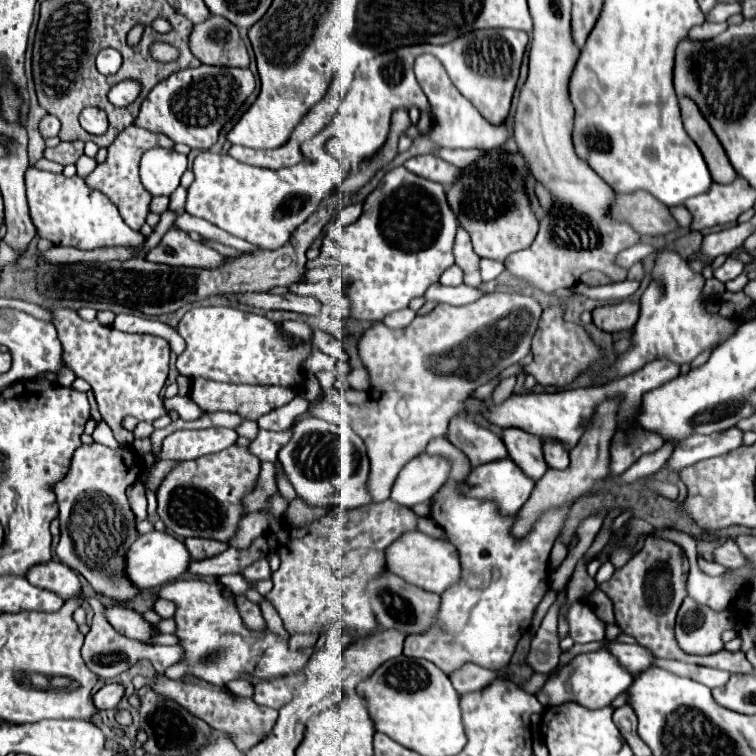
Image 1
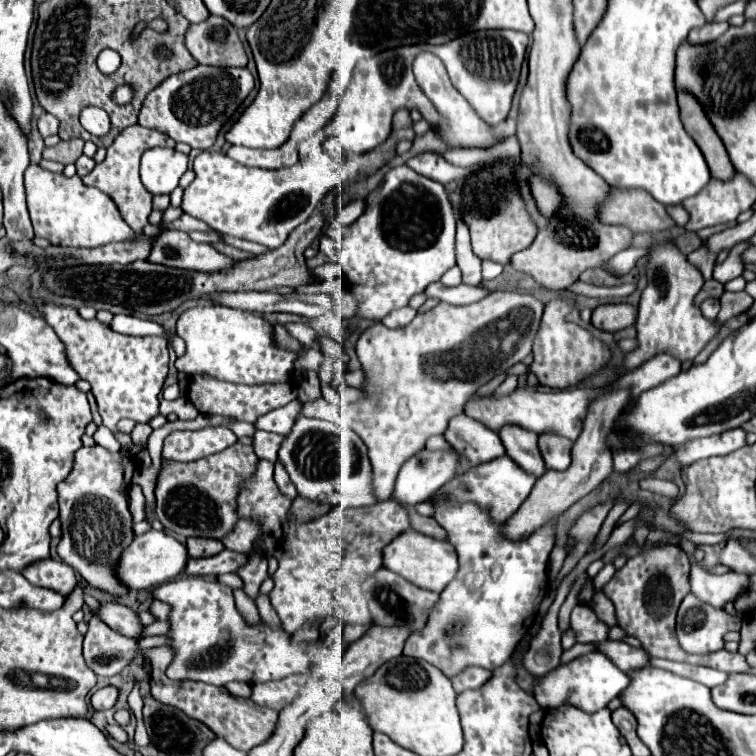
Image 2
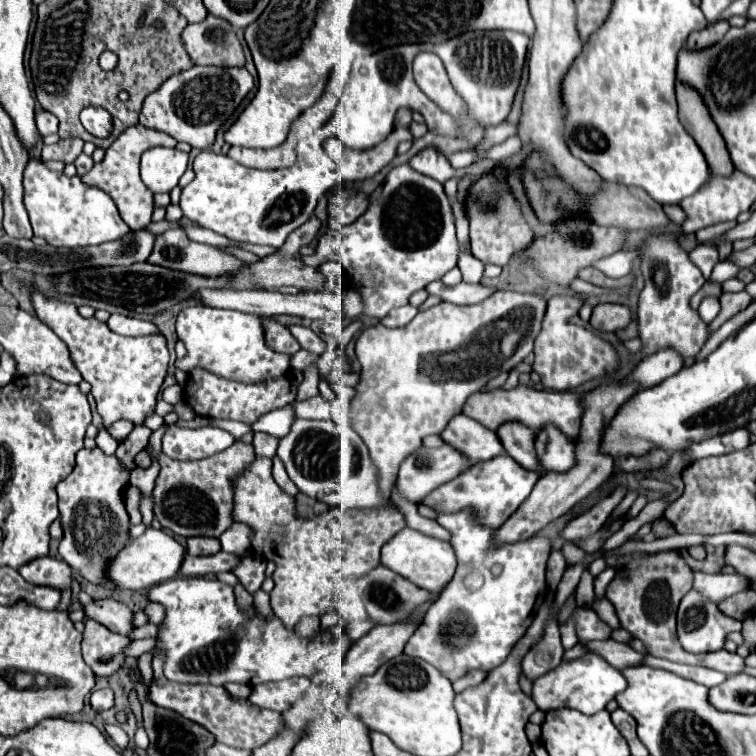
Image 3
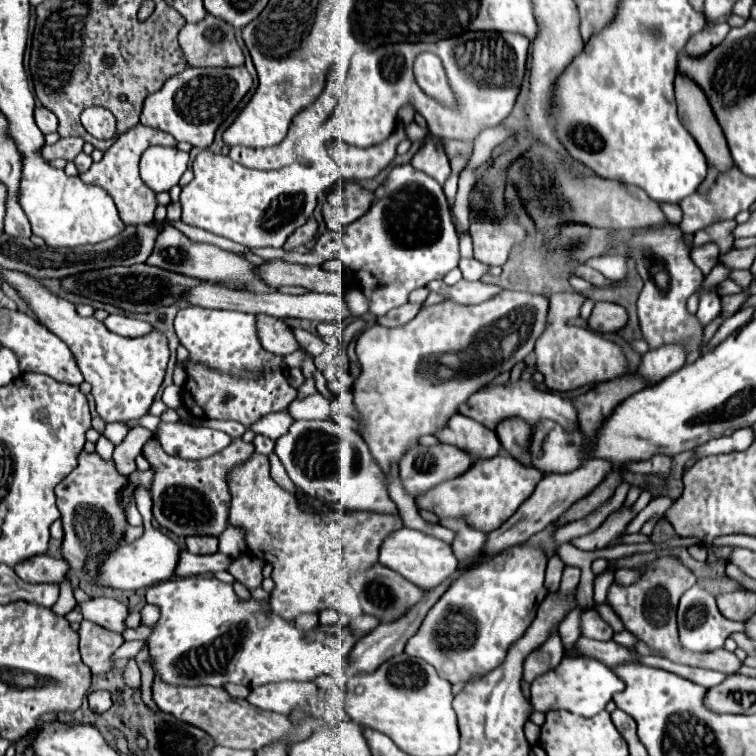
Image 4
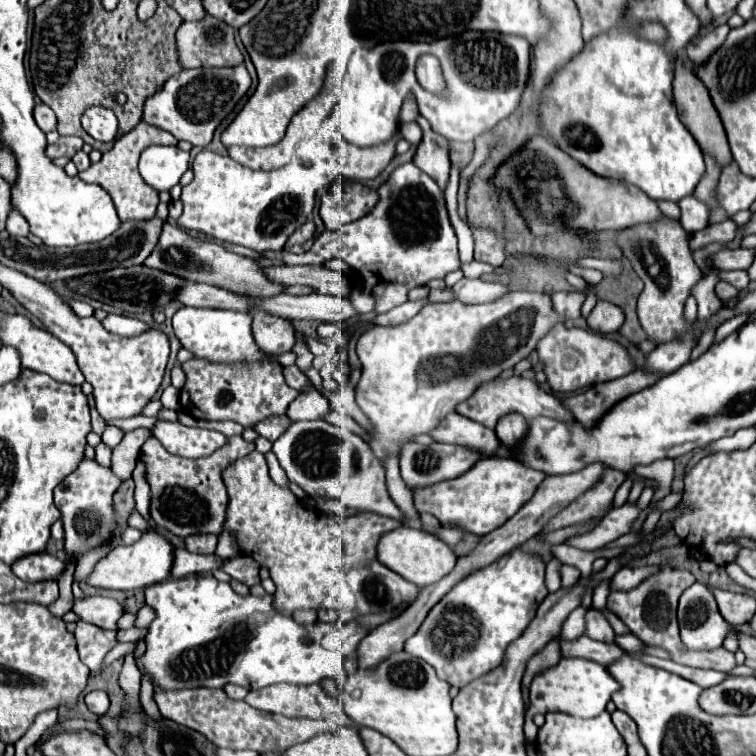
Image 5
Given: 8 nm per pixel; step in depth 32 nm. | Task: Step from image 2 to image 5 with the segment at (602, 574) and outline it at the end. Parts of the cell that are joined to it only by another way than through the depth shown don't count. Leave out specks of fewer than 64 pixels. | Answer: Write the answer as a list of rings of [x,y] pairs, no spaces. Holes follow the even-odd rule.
[[[610,578],[606,580],[600,580],[594,588],[594,596],[592,596],[592,608],[596,610],[602,610],[606,606],[606,598],[608,598],[608,592],[610,592]]]

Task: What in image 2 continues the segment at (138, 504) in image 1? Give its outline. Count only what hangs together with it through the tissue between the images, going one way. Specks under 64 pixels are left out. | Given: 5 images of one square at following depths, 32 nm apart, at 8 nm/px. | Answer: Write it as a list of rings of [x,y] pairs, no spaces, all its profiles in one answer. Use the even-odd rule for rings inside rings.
[[[132,484],[128,488],[128,506],[132,510],[132,516],[134,516],[134,522],[142,522],[146,518],[146,498],[142,494],[142,488],[138,484]]]

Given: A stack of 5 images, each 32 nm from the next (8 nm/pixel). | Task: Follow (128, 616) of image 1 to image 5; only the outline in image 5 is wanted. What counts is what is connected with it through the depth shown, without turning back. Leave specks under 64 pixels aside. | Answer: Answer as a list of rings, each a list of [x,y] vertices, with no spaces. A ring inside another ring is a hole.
[[[88,596],[84,600],[74,600],[72,610],[82,620],[92,622],[104,630],[116,630],[116,632],[118,632],[118,620],[124,614],[124,606],[120,602],[104,596]]]

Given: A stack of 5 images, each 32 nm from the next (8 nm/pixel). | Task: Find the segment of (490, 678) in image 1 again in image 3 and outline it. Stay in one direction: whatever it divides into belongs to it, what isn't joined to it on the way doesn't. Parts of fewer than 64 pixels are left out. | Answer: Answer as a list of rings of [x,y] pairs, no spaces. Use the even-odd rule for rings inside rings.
[[[480,670],[466,672],[460,680],[454,680],[454,692],[462,692],[462,690],[466,690],[470,686],[478,686],[486,676],[488,676],[488,672],[480,672]]]

